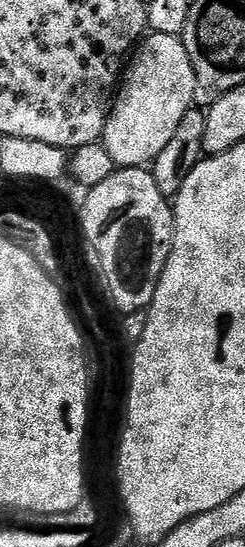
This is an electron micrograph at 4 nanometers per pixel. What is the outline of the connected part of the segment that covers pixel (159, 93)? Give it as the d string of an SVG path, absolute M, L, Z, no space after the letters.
M145 35L122 73L122 83L108 111L102 143L116 168L142 168L166 150L174 130L196 104L196 75L180 36Z

